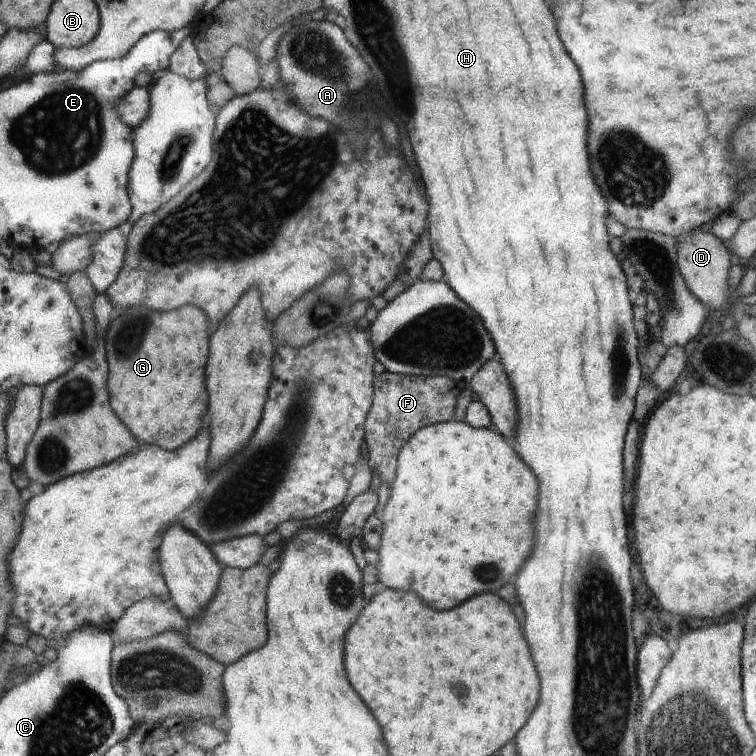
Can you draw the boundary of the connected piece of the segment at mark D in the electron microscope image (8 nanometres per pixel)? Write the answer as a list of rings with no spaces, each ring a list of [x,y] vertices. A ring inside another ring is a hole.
[[[693,229],[689,233],[677,238],[677,263],[687,290],[698,300],[707,311],[721,310],[727,302],[729,292],[727,288],[729,254],[726,246],[709,231]]]

